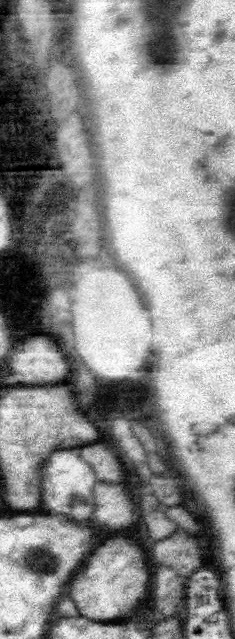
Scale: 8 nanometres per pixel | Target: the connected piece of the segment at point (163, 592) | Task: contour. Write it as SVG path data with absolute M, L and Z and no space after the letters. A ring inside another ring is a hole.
M158 566L151 573L152 594L154 594L154 610L167 617L176 616L176 608L182 602L182 596L178 594L186 582L186 578L180 578L175 570ZM164 602L164 604L162 604Z

